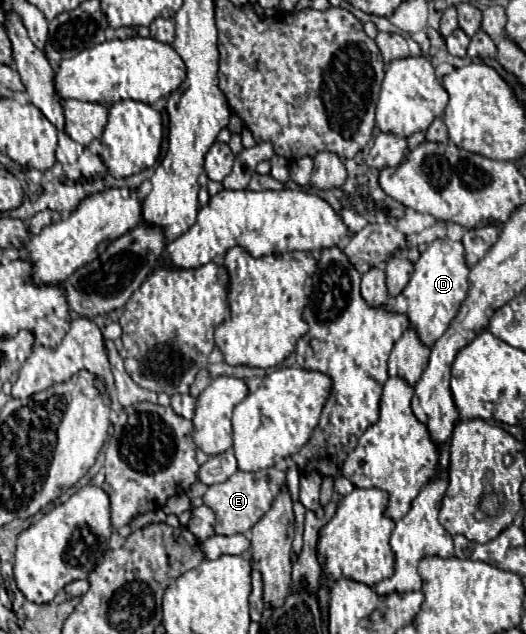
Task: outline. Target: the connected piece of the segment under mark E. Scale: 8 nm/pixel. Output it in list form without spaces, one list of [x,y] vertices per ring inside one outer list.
[[[264,468],[258,472],[242,472],[238,470],[222,484],[214,484],[204,494],[204,504],[216,514],[216,534],[234,536],[248,532],[272,506],[278,498],[278,492],[286,486],[286,474],[276,468]]]

